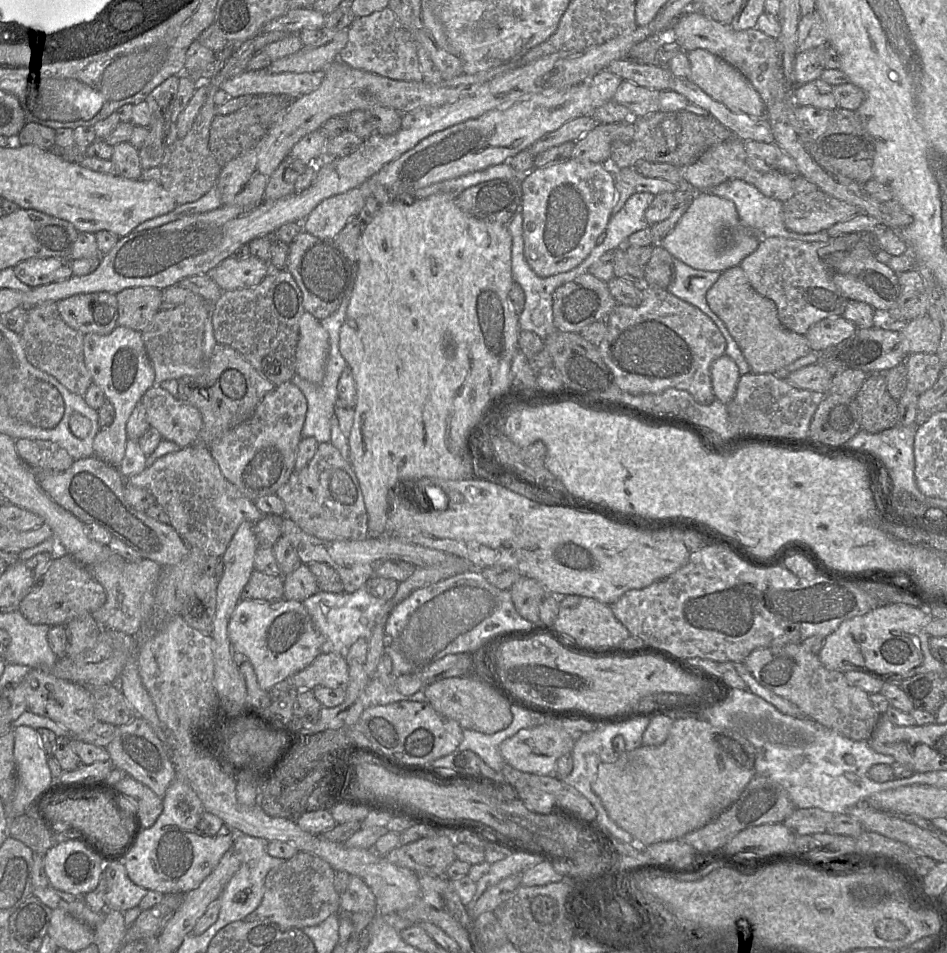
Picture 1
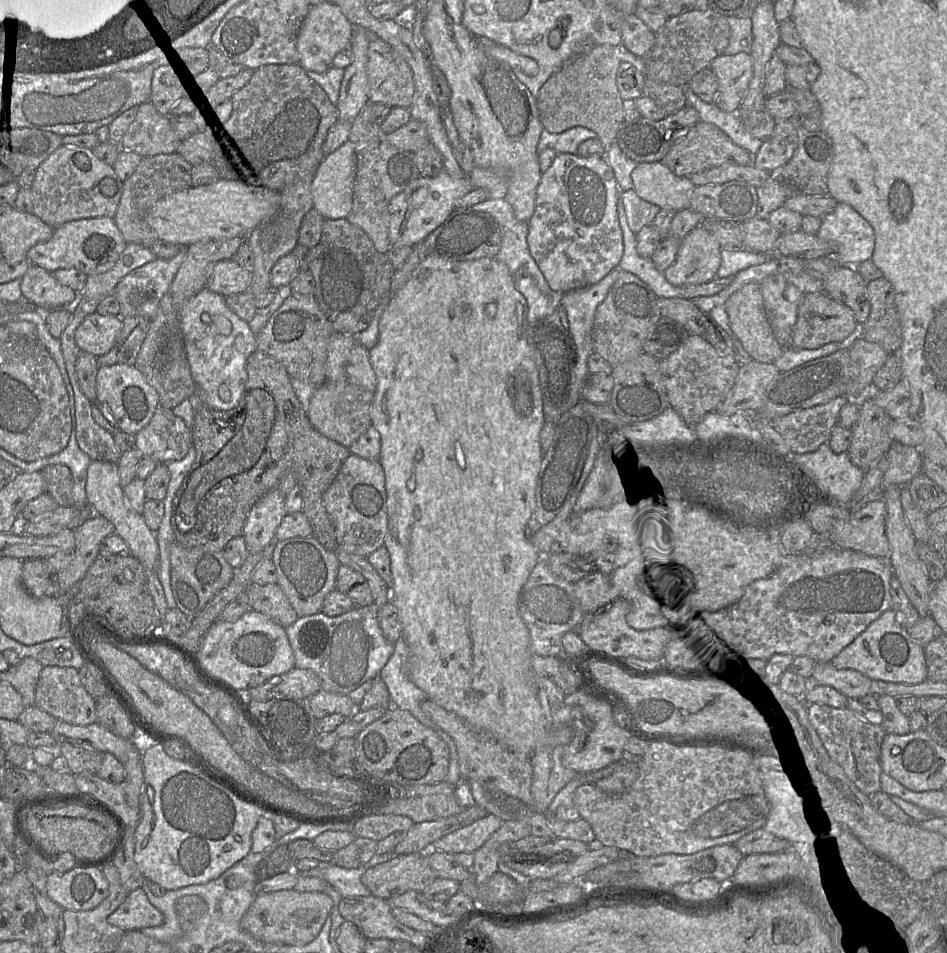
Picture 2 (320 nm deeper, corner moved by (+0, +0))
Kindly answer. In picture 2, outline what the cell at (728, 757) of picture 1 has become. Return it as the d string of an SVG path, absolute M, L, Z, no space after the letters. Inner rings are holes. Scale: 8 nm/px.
M892 609L884 611L870 623L830 663L837 669L854 669L871 680L919 684L927 679L924 647L910 637Z

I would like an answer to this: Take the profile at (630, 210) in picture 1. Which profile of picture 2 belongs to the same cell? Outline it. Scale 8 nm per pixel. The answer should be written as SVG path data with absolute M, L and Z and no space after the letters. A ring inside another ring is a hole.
M634 188L621 193L630 229L637 234L644 226L652 223L661 210L653 203L642 199Z

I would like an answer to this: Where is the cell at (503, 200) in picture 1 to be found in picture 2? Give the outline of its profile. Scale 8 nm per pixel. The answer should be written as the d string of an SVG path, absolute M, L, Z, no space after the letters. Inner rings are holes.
M472 207L454 208L447 219L424 241L426 254L433 253L453 261L495 257L501 247L502 235L496 218Z

